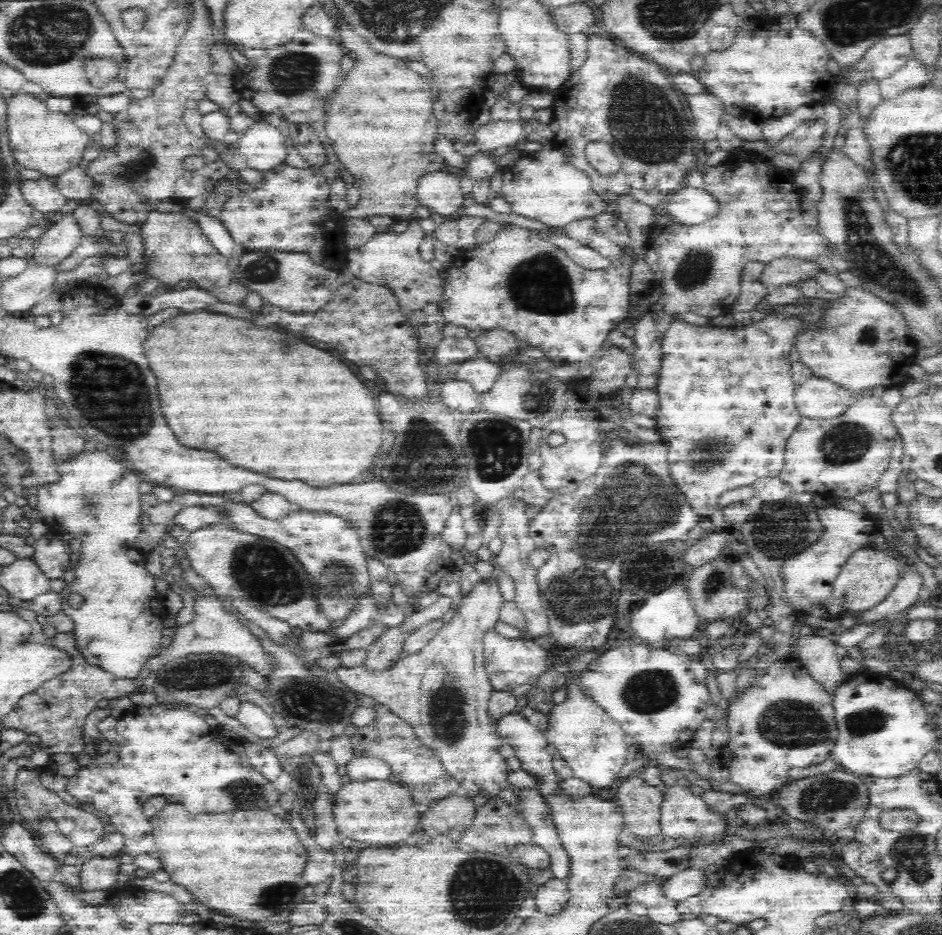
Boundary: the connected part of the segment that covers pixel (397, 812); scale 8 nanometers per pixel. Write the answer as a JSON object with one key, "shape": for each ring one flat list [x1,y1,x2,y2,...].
{"shape":[[344,780,340,790,336,792,334,800,334,822,338,832,344,838,356,840,356,842,366,842,368,846,394,846,404,842,418,826,418,816,422,816,422,810,416,810,412,802,412,794,408,792,408,788,394,784,390,780]]}

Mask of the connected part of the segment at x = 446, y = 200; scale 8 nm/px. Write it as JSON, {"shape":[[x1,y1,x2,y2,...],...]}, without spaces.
{"shape":[[448,172,428,174,418,186,418,202,422,204,422,212,438,214,446,220,462,208,466,198,468,196,462,192,460,178]]}

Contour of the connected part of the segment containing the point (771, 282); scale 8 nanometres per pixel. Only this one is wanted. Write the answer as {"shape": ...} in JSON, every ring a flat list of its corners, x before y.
{"shape":[[778,258,772,260,764,266,762,274,758,276,758,282,768,288,768,290,776,290,780,286,794,286,800,280,806,278,816,278,818,272,818,264,814,262,804,262,804,260,790,260,790,258]]}

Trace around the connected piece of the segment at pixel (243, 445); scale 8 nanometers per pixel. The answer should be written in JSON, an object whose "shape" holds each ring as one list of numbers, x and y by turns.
{"shape":[[200,310,200,312,180,314,176,318,166,320,160,326,154,326,154,330,150,332,150,336,144,342,144,356,146,356,148,366,158,382,156,386,158,386,158,398,160,398,160,406,162,406,160,410,164,414,164,420,170,426,170,430,176,434,178,442,182,442,182,446,198,448,198,450,212,450,232,466,246,468,246,470,252,470,258,474,268,474,272,478,306,482,310,486,348,484,358,474,366,472,376,458,376,452,382,442,382,426,380,426,378,410,376,410,376,404,374,404,374,398,370,396,370,392,340,360,336,360,334,356,330,356,318,348,296,342,294,336,290,336,290,334,280,334,270,328,260,330,260,328,254,328,248,320,238,320,238,318,230,318,226,314]]}

